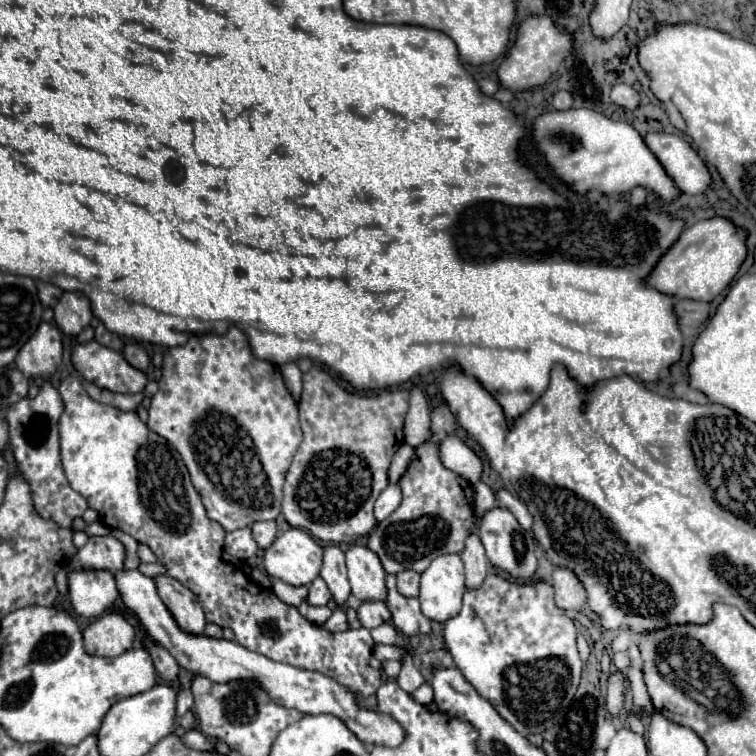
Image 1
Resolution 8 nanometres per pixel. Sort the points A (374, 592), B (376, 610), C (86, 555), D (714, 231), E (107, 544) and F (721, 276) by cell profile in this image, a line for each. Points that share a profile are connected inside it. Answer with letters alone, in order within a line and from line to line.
A
B
C E
D F

